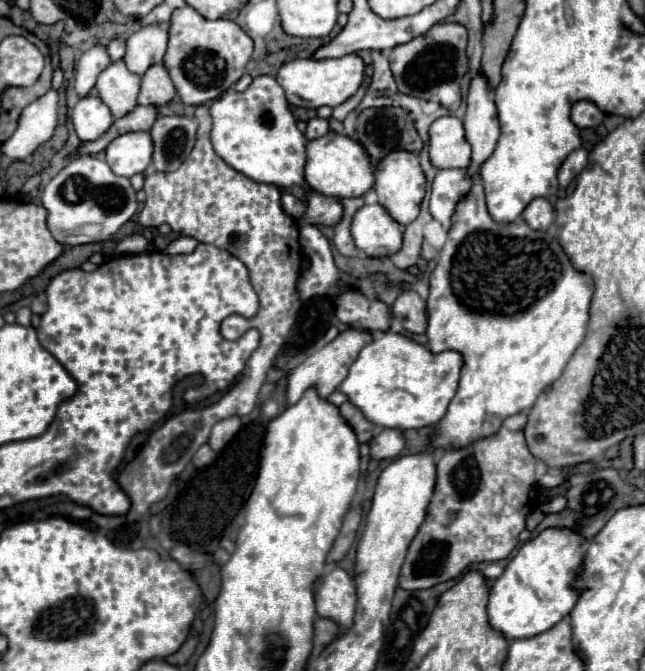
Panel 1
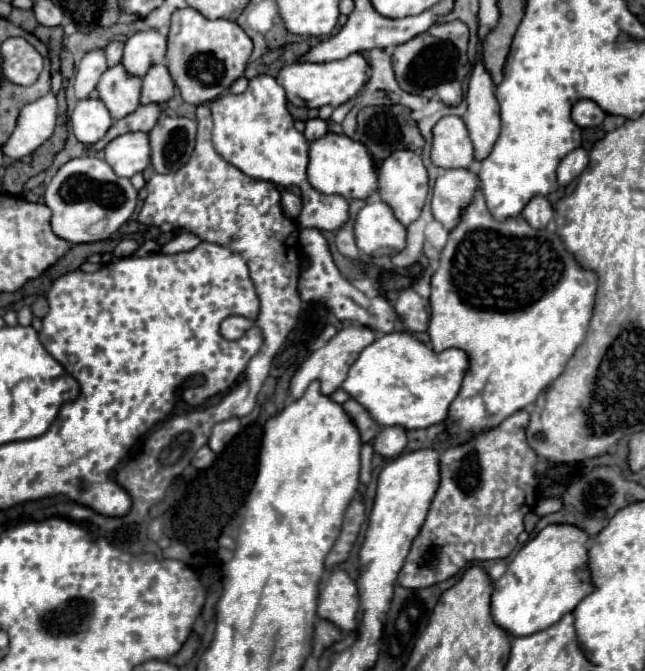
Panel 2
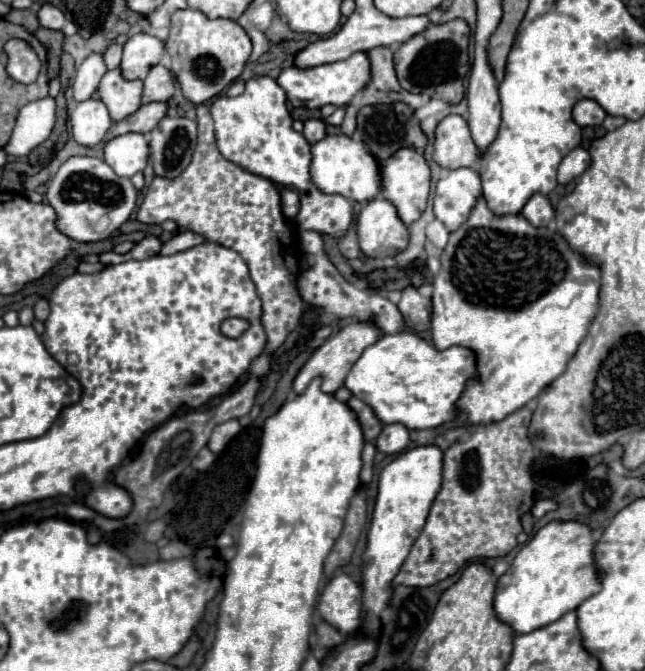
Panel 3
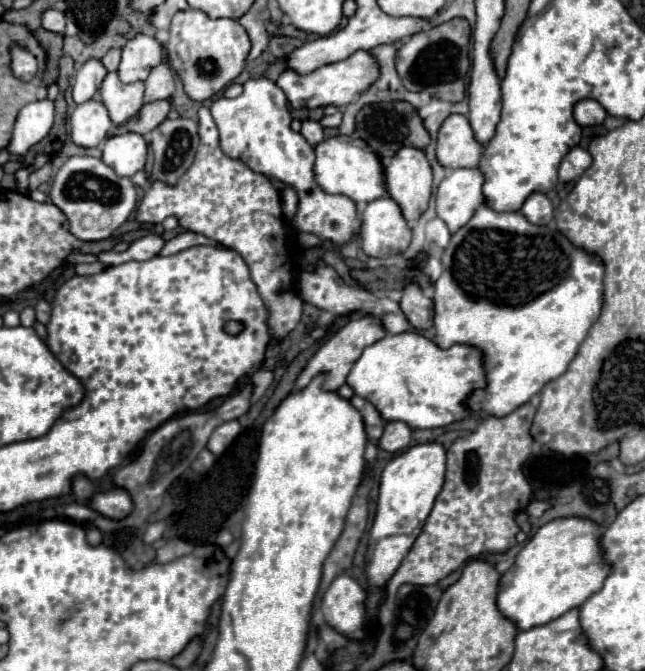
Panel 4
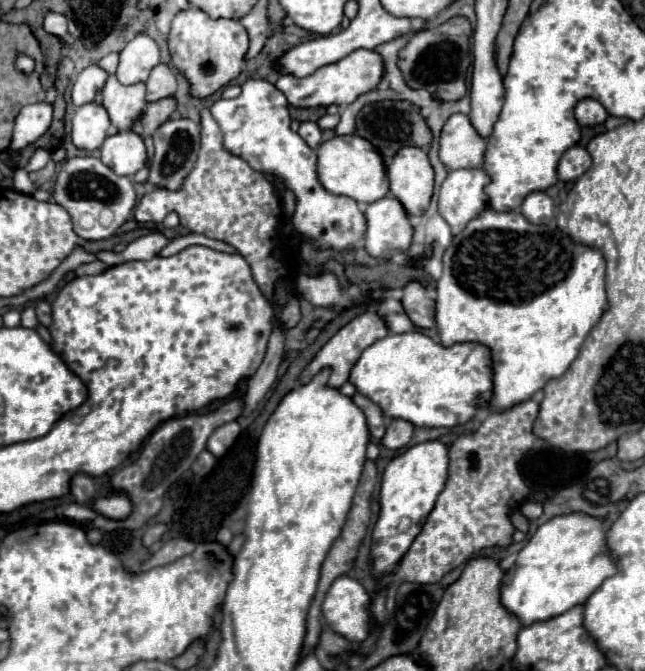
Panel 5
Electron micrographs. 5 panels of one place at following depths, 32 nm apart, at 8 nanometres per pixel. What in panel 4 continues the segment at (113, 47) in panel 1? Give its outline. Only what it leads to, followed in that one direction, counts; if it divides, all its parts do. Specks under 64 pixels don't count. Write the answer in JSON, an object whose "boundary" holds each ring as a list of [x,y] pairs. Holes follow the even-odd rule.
{"boundary":[[[112,48],[112,50],[108,50],[108,54],[102,58],[102,64],[106,66],[108,72],[114,72],[114,70],[118,68],[118,64],[120,64],[120,54],[122,54],[120,48]]]}

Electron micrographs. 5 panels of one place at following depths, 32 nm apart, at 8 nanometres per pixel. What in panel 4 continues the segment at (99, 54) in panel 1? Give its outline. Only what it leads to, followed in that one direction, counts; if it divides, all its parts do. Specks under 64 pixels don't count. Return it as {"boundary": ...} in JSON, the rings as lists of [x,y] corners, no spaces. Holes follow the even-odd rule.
{"boundary":[[[90,58],[76,74],[76,80],[74,80],[74,102],[76,104],[82,104],[86,100],[92,100],[106,76],[106,68],[104,64],[98,60],[98,58]]]}

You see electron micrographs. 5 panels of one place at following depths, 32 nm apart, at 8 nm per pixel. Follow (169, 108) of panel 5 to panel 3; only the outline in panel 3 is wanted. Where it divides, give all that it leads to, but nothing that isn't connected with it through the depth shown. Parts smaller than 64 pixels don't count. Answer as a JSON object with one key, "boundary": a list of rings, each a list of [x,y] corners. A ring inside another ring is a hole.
{"boundary":[[[152,102],[152,104],[140,106],[132,116],[124,118],[120,122],[114,122],[112,128],[108,130],[106,138],[100,142],[100,146],[106,144],[108,140],[120,136],[120,134],[128,134],[128,132],[142,132],[142,134],[146,134],[146,132],[150,132],[166,116],[166,108],[168,106],[164,102]]]}

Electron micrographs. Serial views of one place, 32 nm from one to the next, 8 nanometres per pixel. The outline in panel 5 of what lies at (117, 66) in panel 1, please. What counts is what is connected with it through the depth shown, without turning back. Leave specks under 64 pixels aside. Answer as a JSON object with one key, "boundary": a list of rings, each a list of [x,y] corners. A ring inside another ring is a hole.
{"boundary":[[[114,74],[108,76],[104,88],[102,88],[102,106],[108,110],[110,122],[118,128],[118,130],[126,130],[128,124],[132,124],[132,120],[136,120],[136,116],[140,116],[140,112],[144,110],[144,84],[130,84],[124,86],[116,80]]]}

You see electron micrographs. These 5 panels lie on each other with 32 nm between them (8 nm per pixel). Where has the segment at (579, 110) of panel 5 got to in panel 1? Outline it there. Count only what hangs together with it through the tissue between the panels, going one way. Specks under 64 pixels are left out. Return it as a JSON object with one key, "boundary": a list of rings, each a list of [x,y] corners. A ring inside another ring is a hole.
{"boundary":[[[582,100],[572,106],[570,118],[578,128],[596,128],[598,124],[602,124],[604,114],[596,108],[596,104]]]}

